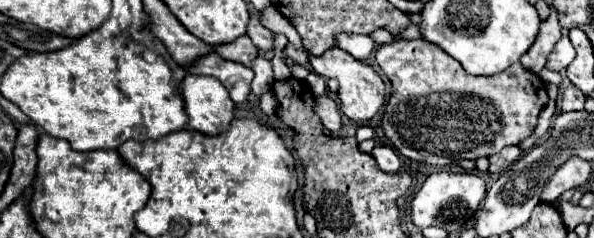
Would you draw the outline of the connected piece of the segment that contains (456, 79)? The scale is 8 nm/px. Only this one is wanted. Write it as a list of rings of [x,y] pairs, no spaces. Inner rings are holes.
[[[393,40],[383,44],[375,58],[379,68],[391,80],[391,96],[381,116],[385,138],[403,156],[433,166],[451,166],[459,160],[493,156],[505,146],[519,144],[523,138],[533,134],[537,116],[549,100],[545,82],[537,74],[525,70],[519,62],[495,76],[471,76],[455,58],[447,56],[447,52],[435,44],[429,44],[427,40]]]

